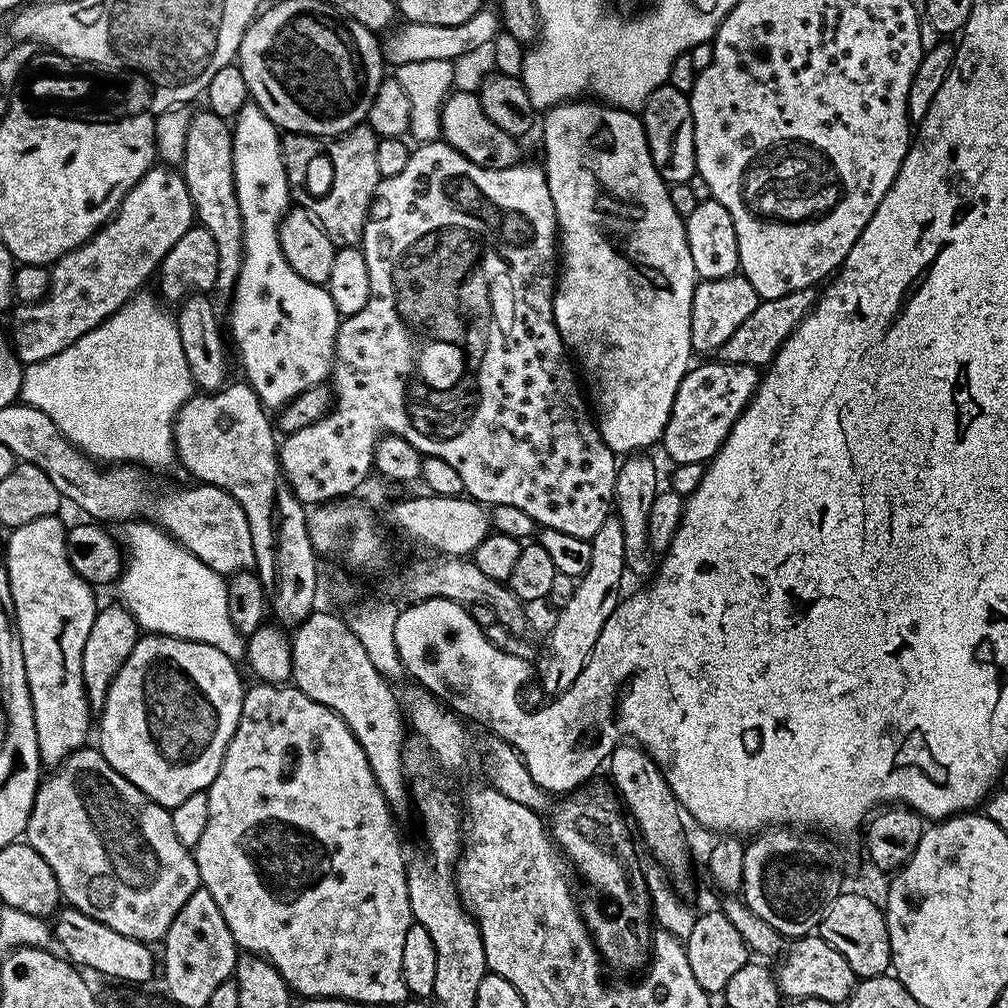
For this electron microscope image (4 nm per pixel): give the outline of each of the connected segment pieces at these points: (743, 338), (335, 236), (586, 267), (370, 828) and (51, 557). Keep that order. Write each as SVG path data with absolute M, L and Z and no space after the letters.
M815 287L794 290L782 298L770 298L761 300L760 305L730 334L724 345L719 348L718 360L722 364L749 364L757 370L771 364L772 359L778 354L778 350L790 338L790 334L810 314L810 310L816 304L818 292Z
M367 123L350 129L343 136L329 139L328 160L332 163L332 185L325 196L316 196L310 189L302 192L305 207L317 220L322 230L337 248L357 247L364 239L364 227L368 221L368 207L376 188L381 182L378 170L378 137L376 131Z
M581 98L556 104L547 109L542 116L542 128L543 124L542 167L544 176L548 180L550 198L554 202L558 229L558 275L556 292L552 296L554 322L558 326L558 334L562 342L568 347L569 353L574 357L582 373L582 380L586 385L586 396L594 409L596 428L602 434L602 442L606 442L610 451L617 454L640 454L648 450L651 444L661 443L666 422L670 418L670 410L674 406L674 394L678 394L678 386L684 375L688 373L694 358L690 338L690 318L698 277L694 270L694 258L690 258L690 246L686 242L685 217L674 210L669 185L664 183L654 166L654 158L650 154L650 146L644 133L644 122L637 113L614 108L611 104L597 102L592 98Z
M263 682L253 685L253 688L251 685L244 693L242 714L238 718L234 738L230 738L226 746L218 778L214 778L214 782L206 789L210 802L210 819L194 849L201 885L218 904L237 949L269 960L297 997L344 999L367 1006L402 1003L410 996L402 978L402 946L406 942L406 930L410 930L414 921L408 893L408 864L400 849L400 836L392 825L393 809L388 807L388 799L382 794L370 770L370 764L366 762L362 746L337 712L314 702L314 698L306 698L306 694L302 694L302 690L294 686Z
M59 515L37 518L26 526L11 529L8 549L2 565L9 572L11 597L17 611L16 628L22 638L22 658L26 658L26 682L30 682L30 698L34 702L34 730L38 740L40 763L44 766L61 764L71 752L85 747L88 740L90 709L88 696L82 682L82 650L86 650L86 638L90 638L90 626L98 611L93 585L88 584L70 566L66 524Z

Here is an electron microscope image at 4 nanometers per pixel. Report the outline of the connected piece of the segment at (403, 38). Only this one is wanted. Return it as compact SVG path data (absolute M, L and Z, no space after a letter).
M485 6L478 9L474 18L466 18L466 22L458 26L434 26L430 22L397 23L383 37L382 51L385 61L392 66L399 66L406 62L438 62L439 60L459 62L463 56L468 56L479 48L487 49L492 39L501 31L499 11L495 7Z

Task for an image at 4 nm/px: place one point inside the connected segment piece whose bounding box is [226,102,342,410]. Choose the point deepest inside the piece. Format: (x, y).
(284, 327)

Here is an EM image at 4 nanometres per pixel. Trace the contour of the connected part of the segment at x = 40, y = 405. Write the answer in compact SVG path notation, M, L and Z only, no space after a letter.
M137 294L94 330L58 354L24 368L20 387L23 403L42 410L62 435L81 452L97 462L127 462L145 469L168 468L177 463L176 439L172 425L181 404L194 395L192 375L182 354L176 317L160 309L161 301Z

